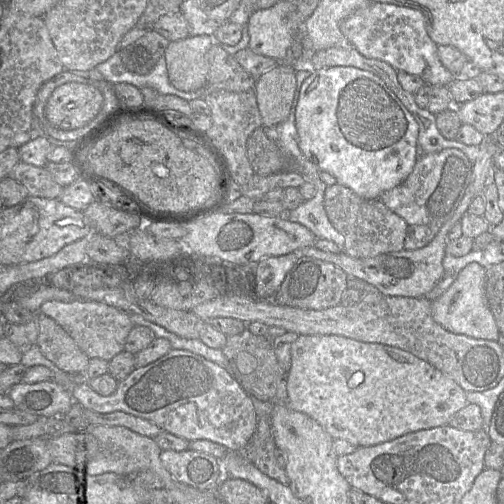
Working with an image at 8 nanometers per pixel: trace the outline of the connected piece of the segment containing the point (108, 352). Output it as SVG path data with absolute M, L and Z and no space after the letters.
M49 300L41 305L40 312L55 320L90 359L110 361L124 351L127 336L135 326L128 313L96 301Z

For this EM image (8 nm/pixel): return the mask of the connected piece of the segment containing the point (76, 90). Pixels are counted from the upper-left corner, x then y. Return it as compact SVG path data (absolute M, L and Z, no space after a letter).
M68 82L57 87L45 106L49 123L61 130L74 130L87 125L103 105L102 93L92 84Z

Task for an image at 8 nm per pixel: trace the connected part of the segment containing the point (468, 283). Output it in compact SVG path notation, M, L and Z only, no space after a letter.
M477 262L465 266L451 286L439 298L432 301L432 317L435 322L454 334L497 341L501 333L488 306L485 284L485 267Z

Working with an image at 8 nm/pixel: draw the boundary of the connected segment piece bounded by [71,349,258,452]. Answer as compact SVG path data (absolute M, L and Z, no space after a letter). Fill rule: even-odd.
M172 349L165 356L142 368L136 368L127 378L119 381L116 391L109 396L95 392L88 383L72 388L72 399L84 408L97 413L125 412L147 419L163 431L195 440L210 440L225 446L232 452L243 452L257 429L258 417L250 395L224 367L184 349Z

